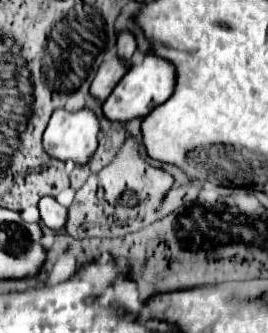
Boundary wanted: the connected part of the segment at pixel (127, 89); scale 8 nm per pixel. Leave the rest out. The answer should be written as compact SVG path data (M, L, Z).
M146 55L142 63L138 65L132 65L132 69L120 79L120 83L116 85L116 89L112 91L112 95L104 101L102 105L102 113L108 121L128 121L128 119L134 119L134 117L144 117L148 115L154 107L162 105L170 95L172 95L172 89L174 89L174 69L168 61L162 61L160 57L156 55Z

